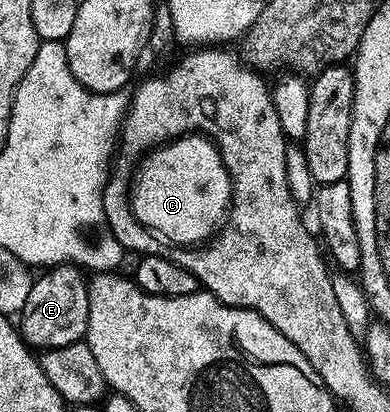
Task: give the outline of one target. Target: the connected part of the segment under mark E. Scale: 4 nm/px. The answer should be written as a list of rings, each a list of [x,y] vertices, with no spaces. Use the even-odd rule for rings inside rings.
[[[59,263],[43,270],[35,278],[32,293],[28,293],[28,301],[24,301],[24,309],[20,313],[22,340],[34,349],[63,347],[79,342],[85,336],[88,325],[89,296],[87,276],[77,266]]]

